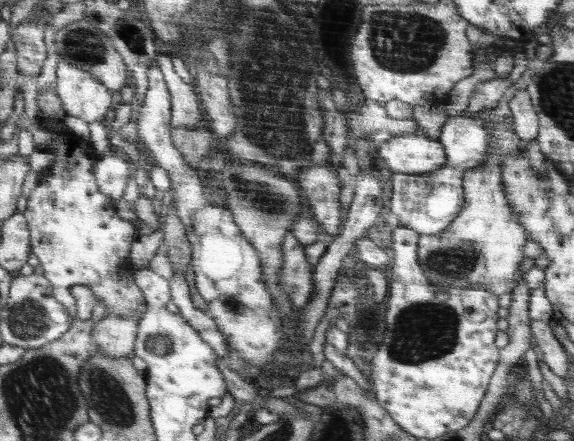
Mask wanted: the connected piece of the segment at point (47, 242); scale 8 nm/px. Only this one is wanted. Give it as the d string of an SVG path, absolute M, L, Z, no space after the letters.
M44 115L42 119L42 127L50 130L53 133L53 143L51 143L48 148L49 151L55 154L55 164L43 172L42 187L35 189L33 194L28 197L28 209L26 210L25 214L30 226L30 233L32 234L33 251L40 260L41 268L43 268L44 274L49 278L49 281L51 281L55 287L56 292L54 294L54 298L56 298L60 303L63 303L63 306L67 307L68 311L74 316L75 319L77 319L79 314L78 300L76 295L72 293L72 287L75 285L87 285L87 287L91 287L91 289L93 289L93 293L95 293L98 302L103 302L103 304L105 304L107 313L112 312L118 317L138 316L139 319L143 320L146 317L146 314L149 312L148 300L146 293L143 292L141 286L139 286L138 281L134 277L137 271L135 271L135 269L133 269L130 265L133 243L136 243L140 235L137 231L137 227L135 227L134 221L127 220L120 215L118 213L117 200L108 197L106 194L103 194L101 190L99 190L99 184L94 177L94 165L97 165L99 155L97 155L97 152L95 149L93 149L92 144L86 141L77 141L63 121L51 119L50 116Z

